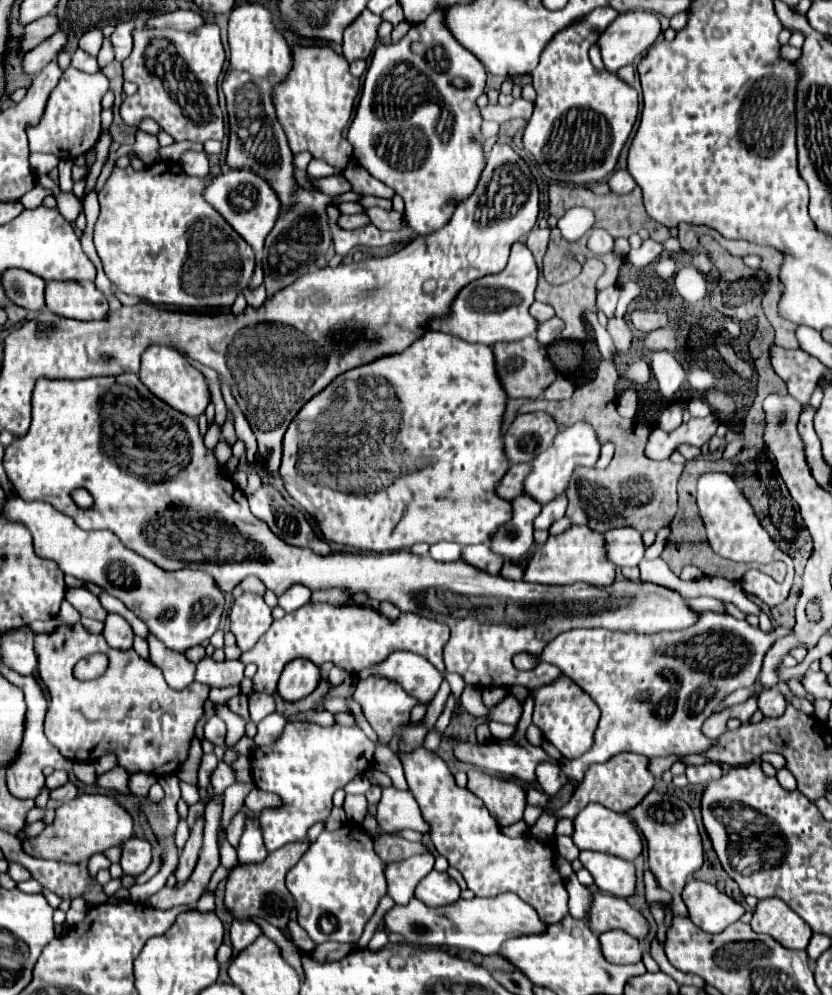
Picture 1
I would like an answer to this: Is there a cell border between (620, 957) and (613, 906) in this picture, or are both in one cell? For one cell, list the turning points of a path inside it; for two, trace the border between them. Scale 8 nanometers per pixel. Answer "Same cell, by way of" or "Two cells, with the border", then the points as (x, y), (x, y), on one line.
Two cells, with the border (599, 936), (601, 935), (601, 933), (605, 933), (605, 931), (622, 929), (623, 931), (629, 933), (629, 935), (633, 935), (633, 937), (647, 939)

